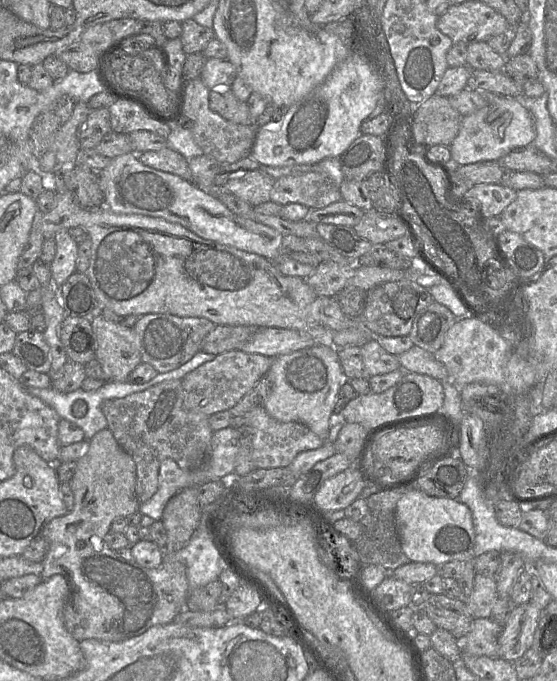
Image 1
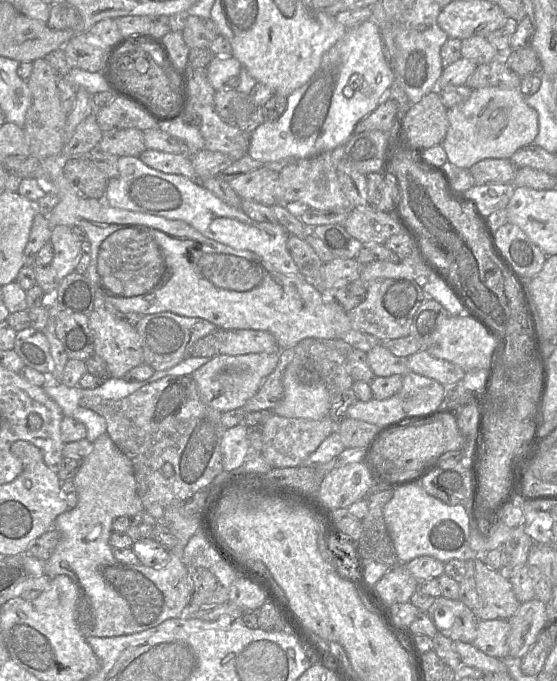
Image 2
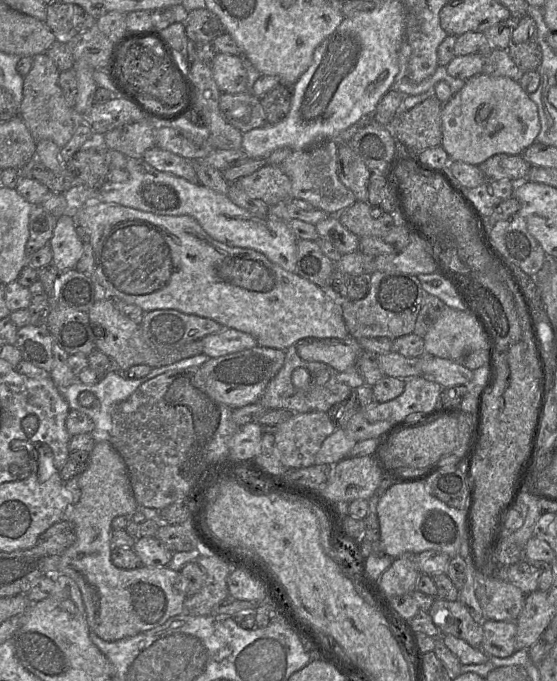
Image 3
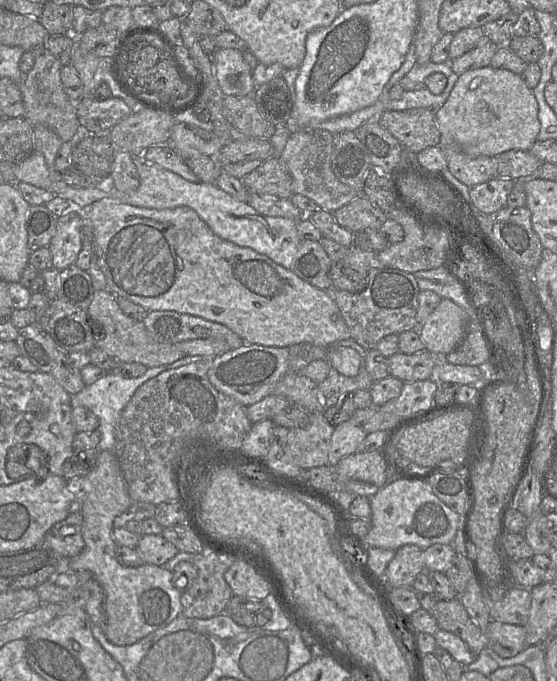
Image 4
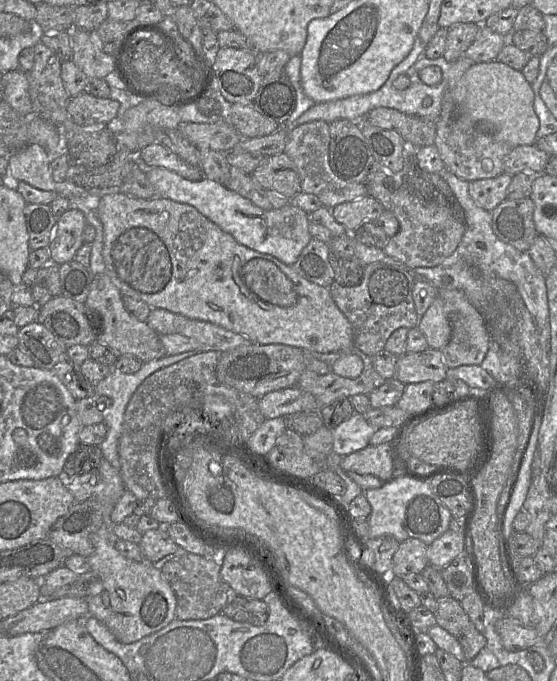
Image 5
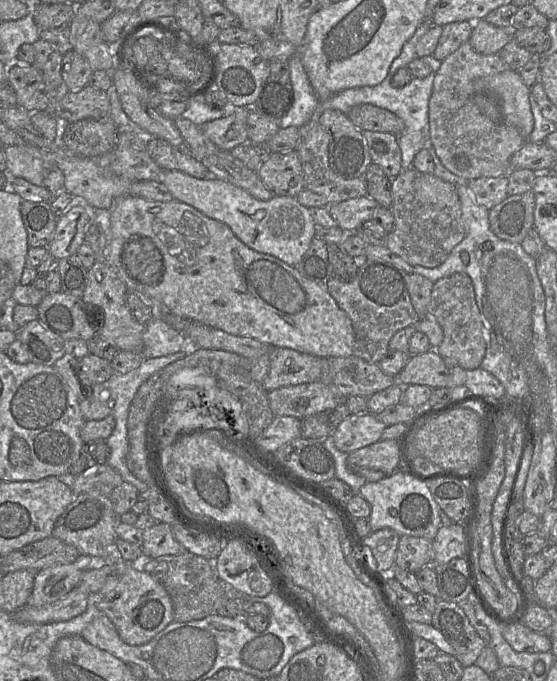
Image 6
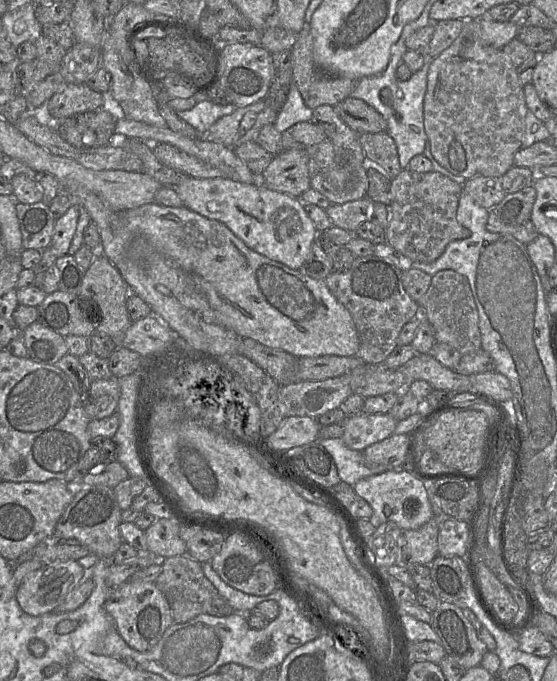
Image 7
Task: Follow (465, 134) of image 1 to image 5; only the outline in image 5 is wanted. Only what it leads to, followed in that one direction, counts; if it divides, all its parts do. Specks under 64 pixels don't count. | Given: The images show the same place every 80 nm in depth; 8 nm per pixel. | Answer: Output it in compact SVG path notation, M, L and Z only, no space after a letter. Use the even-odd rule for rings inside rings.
M496 60L473 64L453 90L457 113L464 116L499 142L512 147L533 145L539 119L534 111L534 92L522 73Z

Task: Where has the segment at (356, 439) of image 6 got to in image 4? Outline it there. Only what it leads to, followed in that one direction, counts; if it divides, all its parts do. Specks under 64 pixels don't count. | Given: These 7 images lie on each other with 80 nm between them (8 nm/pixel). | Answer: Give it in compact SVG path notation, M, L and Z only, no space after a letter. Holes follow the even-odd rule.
M349 421L335 426L330 439L328 465L336 466L343 457L355 453L366 436L364 430Z

